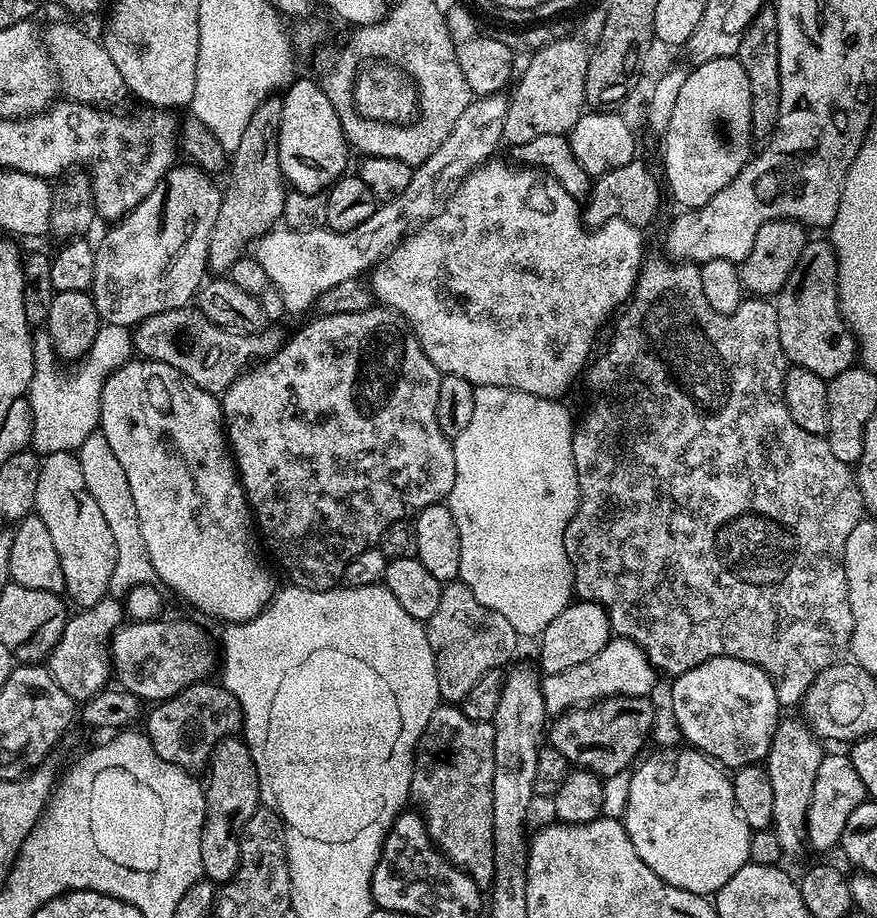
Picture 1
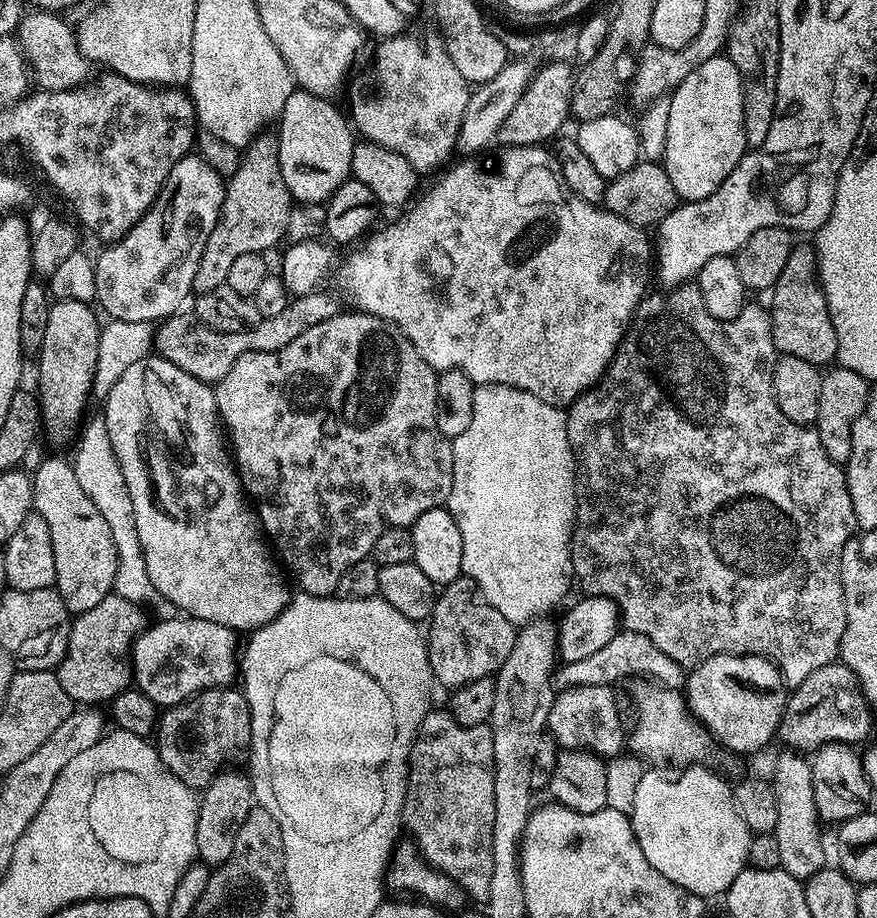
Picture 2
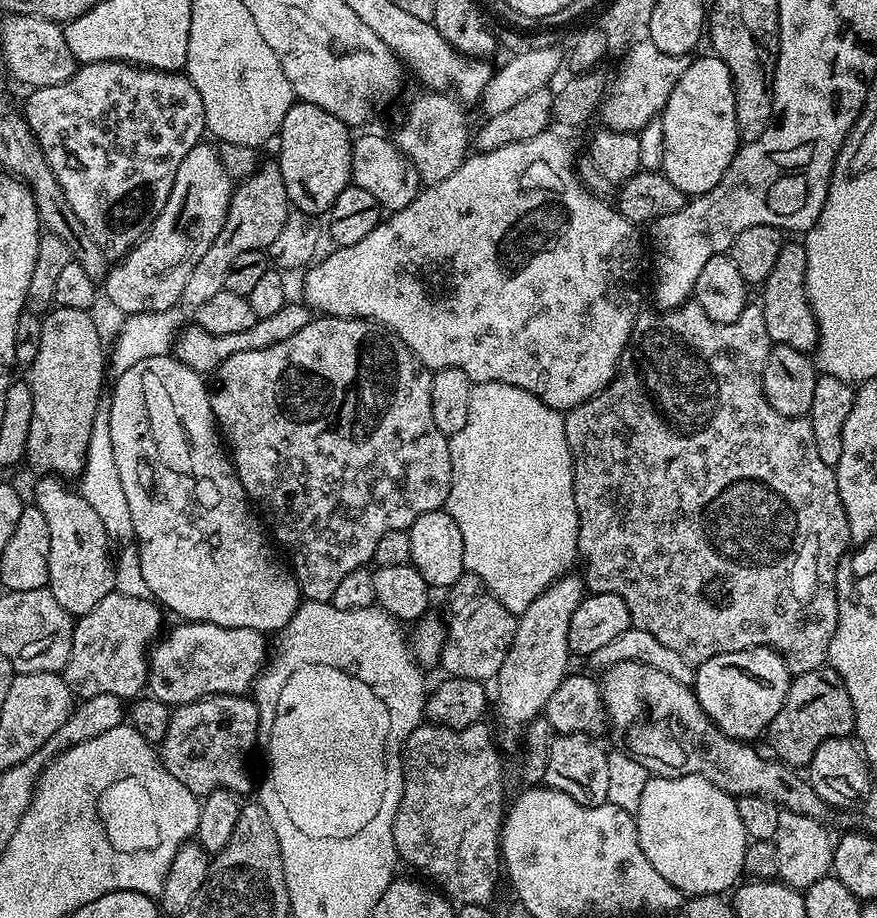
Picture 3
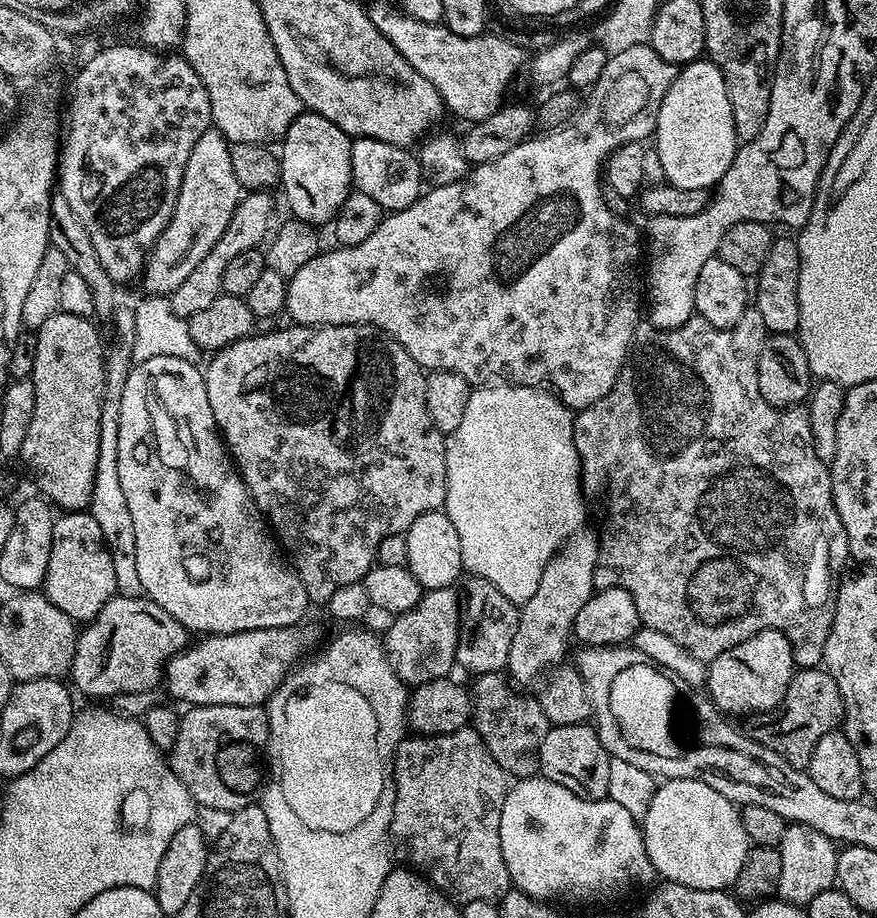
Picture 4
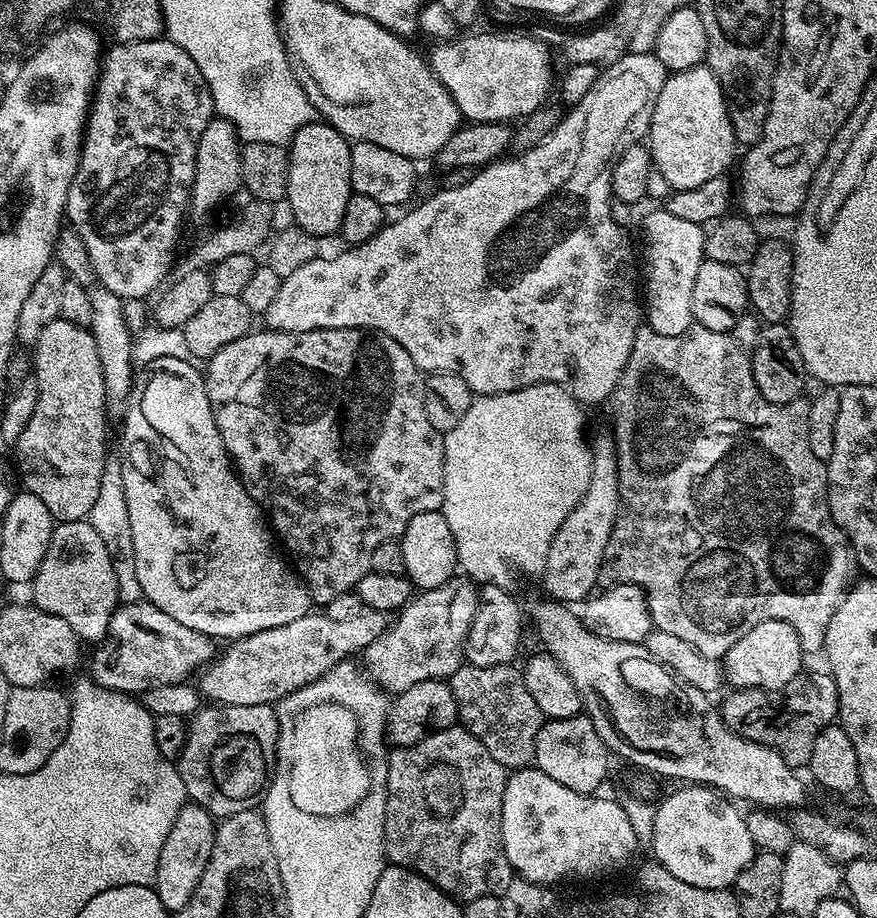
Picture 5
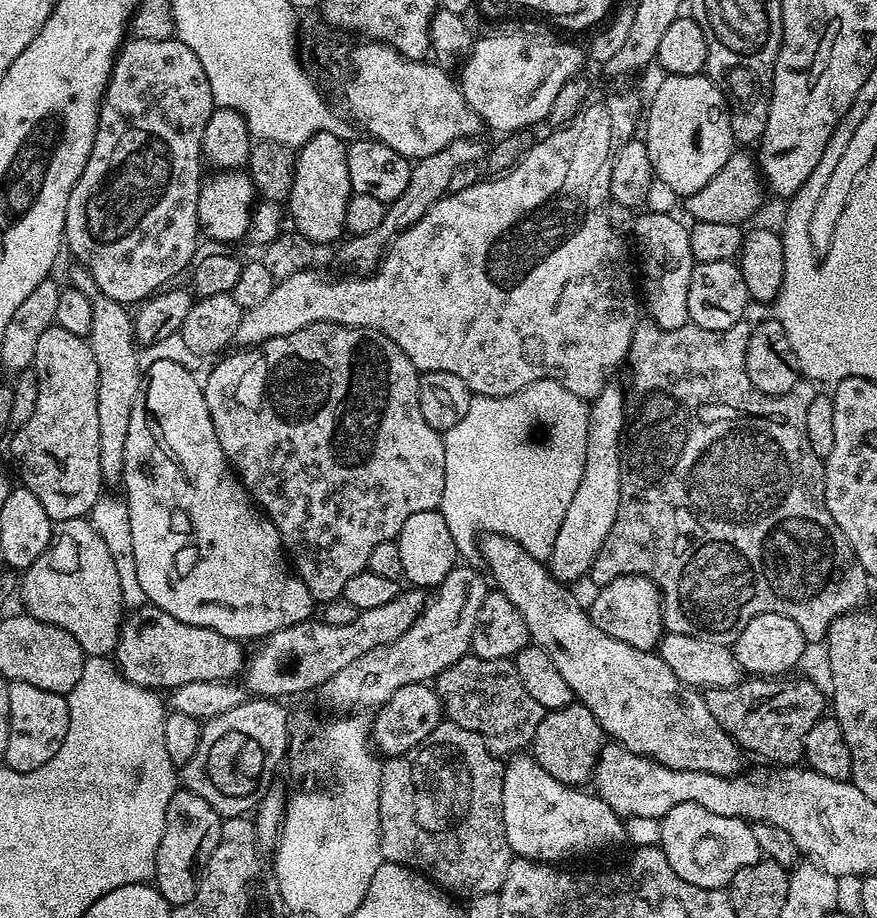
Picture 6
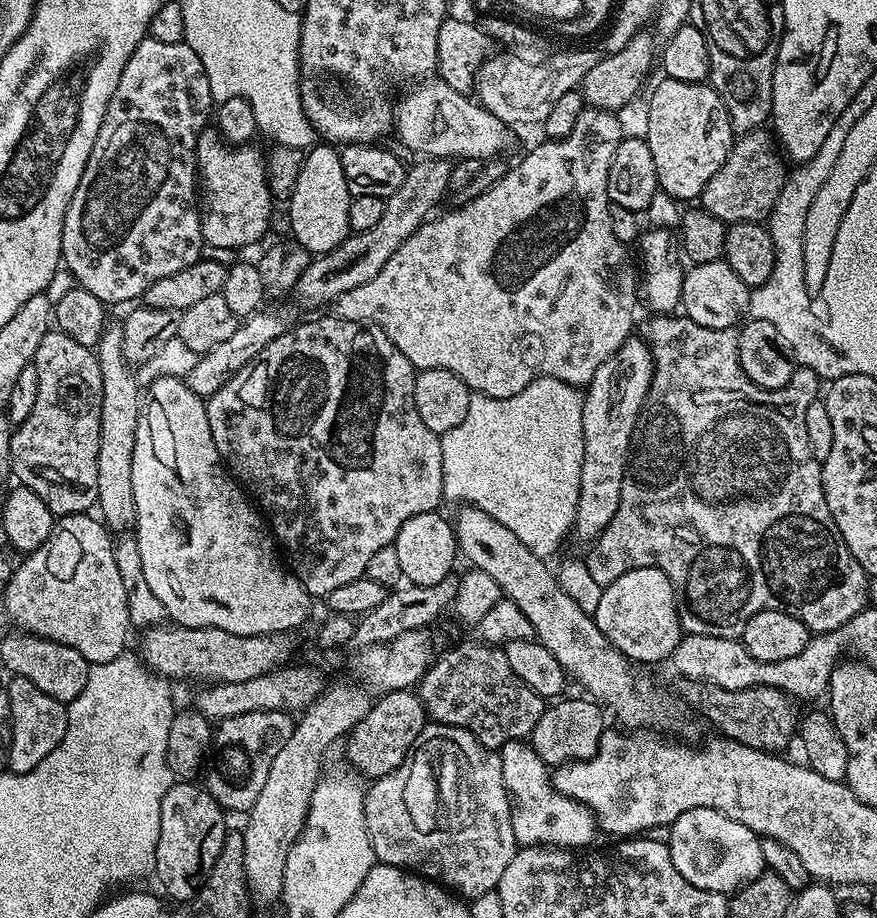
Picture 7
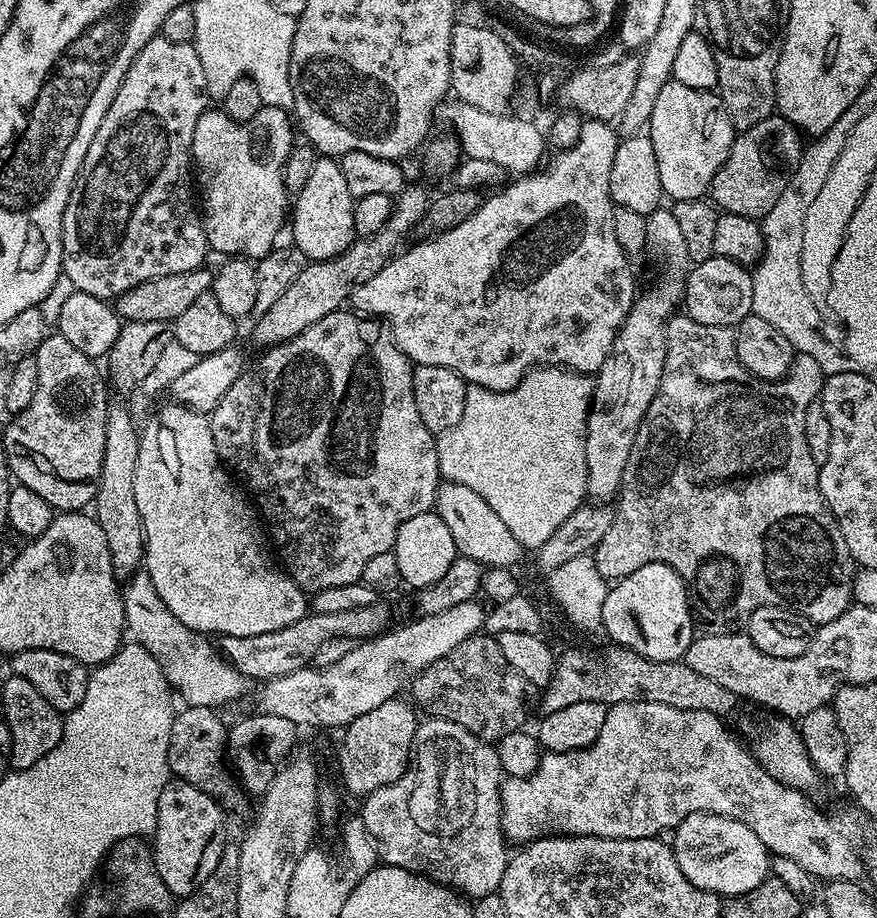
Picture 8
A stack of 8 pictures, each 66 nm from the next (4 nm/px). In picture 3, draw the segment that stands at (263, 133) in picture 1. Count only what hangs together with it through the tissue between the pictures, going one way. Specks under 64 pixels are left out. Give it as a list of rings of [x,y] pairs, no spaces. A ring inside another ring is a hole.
[[[275,159],[264,160],[255,172],[239,181],[232,189],[230,206],[226,210],[226,222],[222,222],[222,230],[218,230],[218,238],[210,242],[210,250],[202,254],[198,266],[186,281],[183,303],[189,304],[189,309],[194,310],[202,306],[214,294],[225,291],[224,283],[230,274],[230,266],[234,258],[246,254],[246,250],[267,250],[278,238],[282,230],[282,222],[286,222],[290,211],[290,201],[286,194],[286,186],[282,182],[280,165]]]

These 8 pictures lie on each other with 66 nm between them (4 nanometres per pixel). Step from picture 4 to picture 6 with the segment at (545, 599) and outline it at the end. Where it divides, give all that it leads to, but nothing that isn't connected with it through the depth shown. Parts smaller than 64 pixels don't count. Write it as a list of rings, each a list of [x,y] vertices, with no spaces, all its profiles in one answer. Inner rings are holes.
[[[613,382],[605,383],[604,389],[591,401],[588,409],[588,429],[586,430],[586,466],[582,470],[582,482],[578,482],[578,490],[566,509],[566,518],[562,518],[562,526],[558,526],[558,538],[554,538],[554,550],[550,550],[546,561],[556,580],[573,582],[589,575],[594,566],[594,558],[598,558],[598,550],[602,550],[602,542],[610,534],[610,526],[614,526],[614,518],[618,518],[620,505],[620,461],[622,459],[622,441],[626,436],[626,421],[630,416],[630,408],[626,403],[626,392]]]

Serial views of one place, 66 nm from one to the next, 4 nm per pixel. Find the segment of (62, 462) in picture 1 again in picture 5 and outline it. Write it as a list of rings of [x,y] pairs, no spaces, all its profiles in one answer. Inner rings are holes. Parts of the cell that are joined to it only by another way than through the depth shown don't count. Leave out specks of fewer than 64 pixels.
[[[87,519],[60,522],[53,527],[46,558],[42,558],[42,566],[38,566],[30,591],[31,603],[46,610],[46,614],[58,614],[81,641],[100,642],[107,637],[120,600],[118,578],[114,578],[114,562],[110,550],[106,550],[106,542],[102,542]]]

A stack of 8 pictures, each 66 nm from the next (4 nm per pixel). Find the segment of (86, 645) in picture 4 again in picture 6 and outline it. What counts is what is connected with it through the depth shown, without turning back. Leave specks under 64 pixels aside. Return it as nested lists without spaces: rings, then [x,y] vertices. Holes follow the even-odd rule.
[[[145,606],[135,609],[123,621],[114,662],[125,678],[135,685],[153,690],[171,690],[178,686],[186,686],[186,682],[235,681],[246,667],[244,648],[245,645],[239,640],[231,640],[229,636],[223,636],[209,628],[178,622],[178,618],[174,618],[174,614],[166,614],[166,610]]]

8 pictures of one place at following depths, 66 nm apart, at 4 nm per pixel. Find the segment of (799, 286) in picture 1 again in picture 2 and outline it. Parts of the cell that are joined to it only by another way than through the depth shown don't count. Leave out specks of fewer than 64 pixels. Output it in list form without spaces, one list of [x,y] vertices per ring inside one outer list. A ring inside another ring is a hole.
[[[793,243],[790,258],[778,274],[778,282],[770,289],[772,304],[772,337],[777,353],[802,358],[817,366],[828,366],[838,356],[838,340],[826,306],[824,292],[820,289],[820,274],[816,264],[816,250],[811,243]]]

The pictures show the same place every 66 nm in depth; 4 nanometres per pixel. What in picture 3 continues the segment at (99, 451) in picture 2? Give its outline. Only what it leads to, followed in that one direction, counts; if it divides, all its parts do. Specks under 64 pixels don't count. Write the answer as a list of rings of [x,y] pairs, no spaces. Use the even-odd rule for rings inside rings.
[[[102,394],[98,398],[98,410],[94,414],[94,426],[90,426],[90,446],[86,448],[86,462],[78,477],[78,491],[91,508],[98,513],[102,526],[106,526],[106,534],[113,545],[120,544],[120,549],[114,552],[114,567],[116,569],[115,591],[128,595],[130,598],[152,599],[150,586],[146,586],[146,578],[142,578],[142,562],[140,561],[140,547],[136,545],[134,534],[134,518],[130,518],[130,505],[126,502],[126,490],[122,490],[122,477],[118,474],[118,461],[114,458],[114,441],[110,435],[110,402],[111,395]]]

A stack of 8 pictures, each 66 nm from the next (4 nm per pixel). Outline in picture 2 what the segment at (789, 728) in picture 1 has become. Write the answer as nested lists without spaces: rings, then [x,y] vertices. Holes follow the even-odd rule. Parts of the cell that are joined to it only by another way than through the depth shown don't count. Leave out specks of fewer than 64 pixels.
[[[784,750],[772,768],[770,783],[774,790],[774,798],[778,802],[778,826],[774,835],[778,842],[780,867],[801,882],[806,881],[826,866],[824,840],[820,837],[822,822],[814,802],[812,765],[801,753]]]

